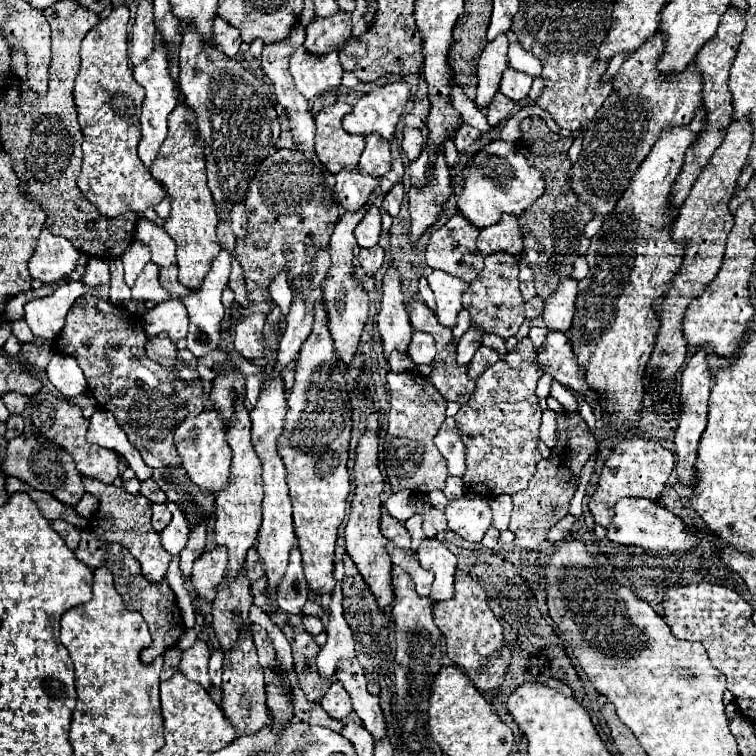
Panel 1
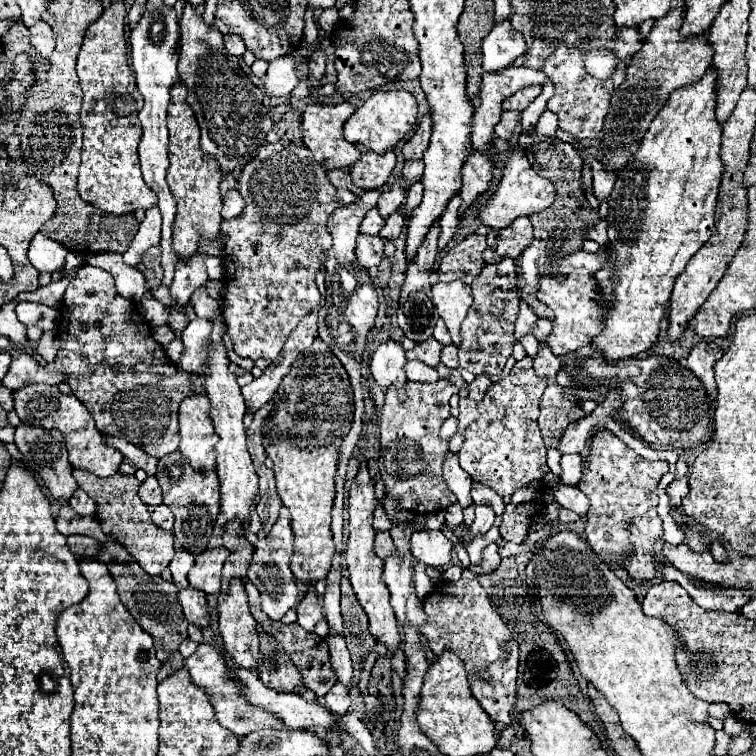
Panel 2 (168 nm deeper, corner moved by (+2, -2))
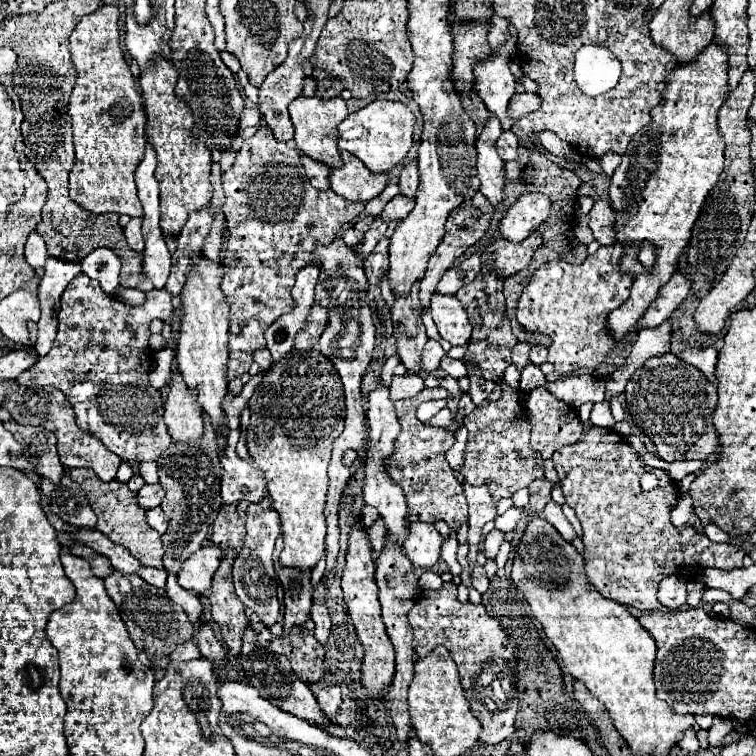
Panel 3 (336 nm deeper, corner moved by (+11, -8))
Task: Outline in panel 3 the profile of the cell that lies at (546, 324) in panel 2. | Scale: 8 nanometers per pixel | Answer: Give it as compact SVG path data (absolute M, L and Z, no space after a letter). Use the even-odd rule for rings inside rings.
M535 344L535 346L531 346L531 350L529 350L529 360L533 362L533 364L543 364L543 362L547 362L547 348L545 346L541 346L541 344Z

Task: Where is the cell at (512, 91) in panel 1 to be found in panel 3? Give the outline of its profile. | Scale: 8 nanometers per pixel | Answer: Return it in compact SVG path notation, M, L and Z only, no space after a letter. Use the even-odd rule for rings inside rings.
M523 92L523 94L513 94L511 102L509 102L509 116L511 118L521 118L525 116L527 112L533 112L541 106L541 98L537 94L529 94L529 92Z

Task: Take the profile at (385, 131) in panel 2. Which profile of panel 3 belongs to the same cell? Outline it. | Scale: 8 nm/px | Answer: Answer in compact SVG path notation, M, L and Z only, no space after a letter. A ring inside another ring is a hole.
M375 100L365 108L349 114L339 124L337 144L341 150L355 154L371 172L389 172L395 164L399 164L409 148L411 148L411 134L415 126L415 116L403 102L391 100Z

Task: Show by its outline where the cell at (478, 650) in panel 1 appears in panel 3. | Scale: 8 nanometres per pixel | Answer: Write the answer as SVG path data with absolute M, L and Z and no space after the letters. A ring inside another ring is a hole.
M443 584L441 590L423 590L423 594L417 598L413 610L409 612L409 624L413 628L413 650L419 658L425 658L437 644L445 644L445 648L451 652L459 676L461 686L465 690L465 698L471 704L471 712L483 726L481 742L483 744L497 744L515 732L515 716L509 718L503 702L503 692L511 686L511 690L517 688L517 674L507 674L507 678L513 678L503 686L501 682L501 622L497 622L497 616L489 612L489 606L481 604L463 604L455 598L455 584Z

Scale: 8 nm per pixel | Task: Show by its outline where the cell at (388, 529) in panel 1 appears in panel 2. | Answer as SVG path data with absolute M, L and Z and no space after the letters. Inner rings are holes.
M378 504L374 510L374 530L390 530L390 518L386 516L382 504Z

